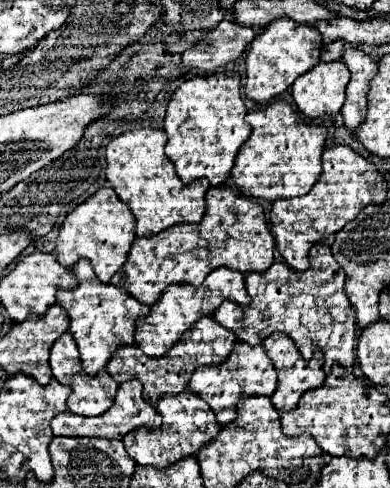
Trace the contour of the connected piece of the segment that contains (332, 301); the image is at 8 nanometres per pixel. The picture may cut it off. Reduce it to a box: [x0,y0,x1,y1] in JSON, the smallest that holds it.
[213,244,355,374]

